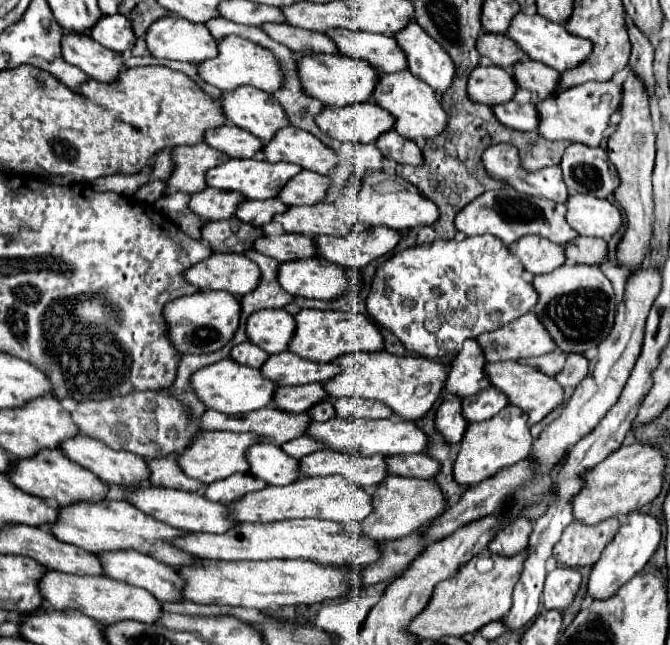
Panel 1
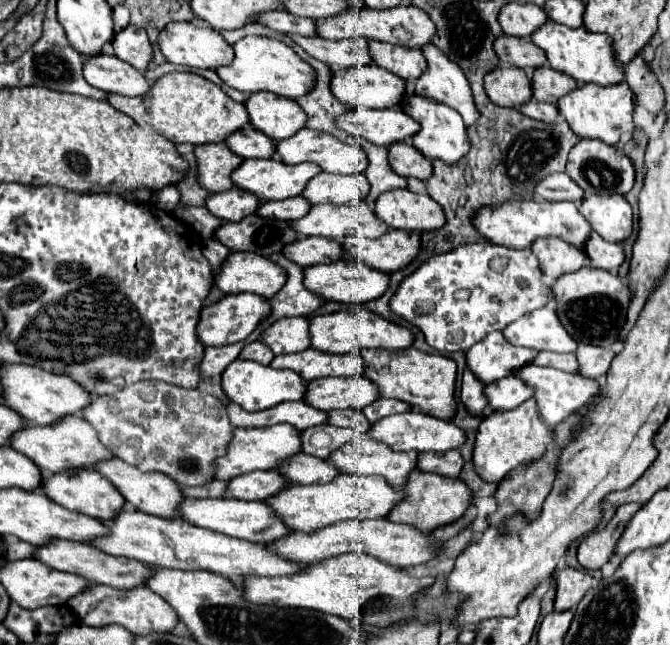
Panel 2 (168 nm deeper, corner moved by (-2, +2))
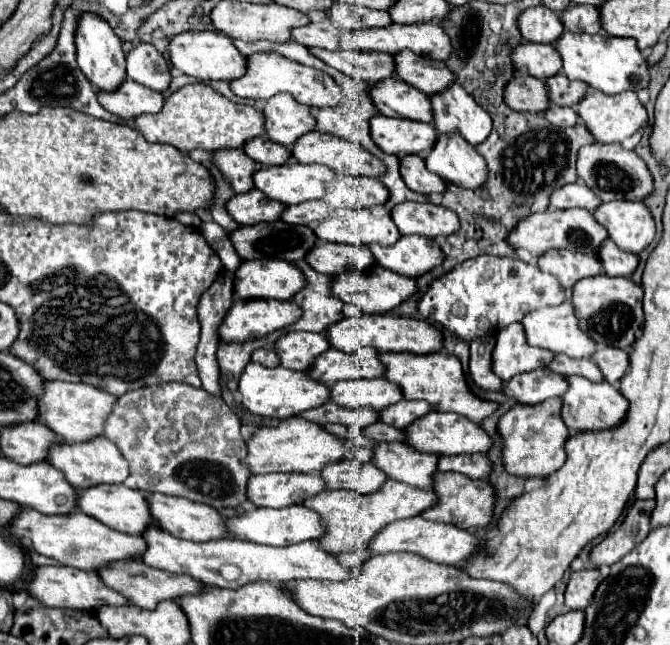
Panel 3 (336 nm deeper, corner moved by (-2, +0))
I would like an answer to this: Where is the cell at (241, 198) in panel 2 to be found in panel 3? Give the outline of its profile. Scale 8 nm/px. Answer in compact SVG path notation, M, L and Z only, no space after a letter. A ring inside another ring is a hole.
M256 188L246 192L246 194L236 194L228 202L228 212L232 214L232 218L238 224L246 224L246 226L252 226L252 224L258 224L258 222L274 222L282 216L284 208L286 206L266 198Z

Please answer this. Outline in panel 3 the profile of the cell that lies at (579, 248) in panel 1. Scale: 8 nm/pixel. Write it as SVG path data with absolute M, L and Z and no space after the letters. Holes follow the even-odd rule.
M610 238L600 248L600 260L608 276L632 276L638 268L640 256L620 250Z

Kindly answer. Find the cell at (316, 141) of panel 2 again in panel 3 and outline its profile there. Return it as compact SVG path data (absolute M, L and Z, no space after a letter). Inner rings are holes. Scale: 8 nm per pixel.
M308 132L304 134L292 148L292 156L300 162L300 164L324 164L328 168L332 168L336 174L348 174L348 176L368 176L368 178L380 178L382 174L386 174L386 166L372 156L364 146L348 142L344 138L338 138L334 134L326 134L326 132Z

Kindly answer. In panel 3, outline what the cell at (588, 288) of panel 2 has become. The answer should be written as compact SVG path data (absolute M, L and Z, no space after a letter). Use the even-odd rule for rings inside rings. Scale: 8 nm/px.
M606 274L582 278L572 290L572 302L576 306L582 330L592 336L600 346L626 350L634 344L636 330L640 330L644 324L642 286L638 286L630 278L610 278Z

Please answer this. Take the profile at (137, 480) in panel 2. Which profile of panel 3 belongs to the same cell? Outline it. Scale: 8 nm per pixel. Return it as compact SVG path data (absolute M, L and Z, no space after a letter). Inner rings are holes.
M146 494L150 512L158 526L166 532L170 532L176 538L182 540L194 540L194 542L206 542L206 540L218 540L228 538L230 530L226 530L226 520L220 516L220 512L208 504L192 502L180 496L164 496L164 494Z

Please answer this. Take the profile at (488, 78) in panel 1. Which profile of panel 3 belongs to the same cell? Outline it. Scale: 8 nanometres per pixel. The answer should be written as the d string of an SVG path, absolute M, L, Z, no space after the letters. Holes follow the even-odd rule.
M514 76L504 92L504 100L518 112L544 112L550 106L548 88L544 80L534 76Z

